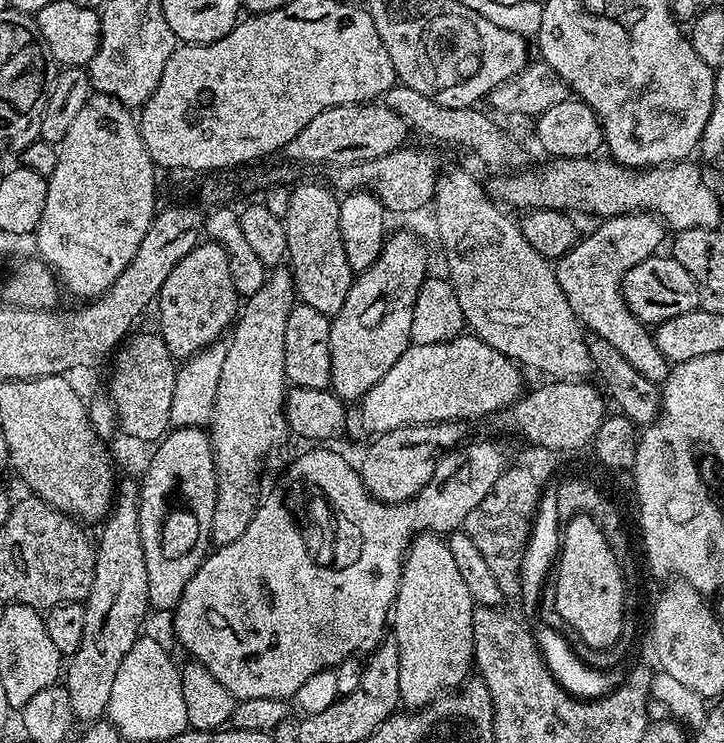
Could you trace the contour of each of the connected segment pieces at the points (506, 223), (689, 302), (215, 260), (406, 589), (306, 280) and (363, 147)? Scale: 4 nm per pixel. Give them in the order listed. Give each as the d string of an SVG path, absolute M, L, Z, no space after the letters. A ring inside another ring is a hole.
M448 172L445 176L443 173L436 181L436 193L432 197L430 212L436 215L436 232L440 235L440 244L444 247L444 260L448 263L446 279L458 298L459 315L462 317L463 323L467 327L468 324L472 327L469 328L471 335L476 336L482 342L486 342L491 348L498 350L511 360L515 360L517 365L523 366L525 369L527 369L526 367L537 368L538 371L545 372L548 375L545 377L558 380L574 380L587 377L587 372L589 375L593 371L593 366L590 350L588 349L586 329L574 314L574 310L570 310L570 302L566 302L566 294L562 294L562 286L558 286L555 267L545 260L542 254L538 254L538 250L534 250L534 246L530 246L530 242L526 242L526 238L520 233L519 223L515 219L511 220L510 217L503 216L500 211L502 211L501 205L492 200L485 187L479 184L468 172Z
M657 254L638 262L638 266L626 274L622 291L626 306L645 326L655 326L694 310L702 297L702 289L690 270L686 270L686 266L671 254Z
M215 242L197 244L178 266L174 266L174 270L170 270L170 278L162 282L158 308L159 304L158 335L176 362L183 362L195 352L217 343L223 337L220 335L233 327L238 316L238 295L231 281L227 250Z
M420 534L409 543L408 550L400 570L400 585L396 591L396 603L390 613L390 628L398 646L398 690L400 704L405 709L423 708L437 696L455 690L469 679L474 668L472 647L474 630L472 629L472 599L458 566L454 563L454 554L450 554L447 543L436 534Z
M321 184L293 187L290 210L283 221L288 235L286 260L290 265L292 284L296 287L299 303L314 306L314 310L331 318L342 310L342 302L346 302L354 273L350 262L346 262L346 250L342 250L342 234L338 230L340 200L331 187Z
M383 102L367 104L343 104L330 110L322 110L282 150L285 161L297 160L300 164L353 164L370 158L382 158L382 154L390 154L395 148L405 147L404 140L410 135L408 123L401 116L394 114Z

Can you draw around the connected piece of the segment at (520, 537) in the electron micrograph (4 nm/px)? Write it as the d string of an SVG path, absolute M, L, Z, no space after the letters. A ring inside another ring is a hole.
M549 448L527 449L524 460L517 464L509 463L503 474L494 482L492 489L470 514L466 514L462 530L478 546L482 558L486 558L486 566L490 566L490 574L494 574L498 582L498 590L502 590L505 598L516 598L520 595L520 571L522 558L528 545L528 535L532 533L532 519L536 516L536 508L540 505L540 495L546 490L544 479L551 470L554 454Z

